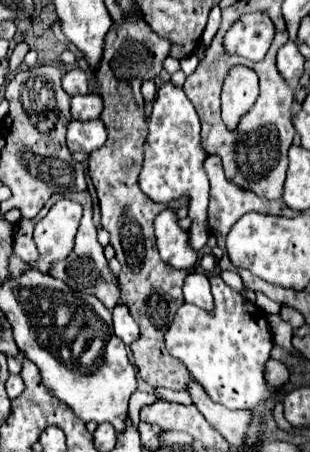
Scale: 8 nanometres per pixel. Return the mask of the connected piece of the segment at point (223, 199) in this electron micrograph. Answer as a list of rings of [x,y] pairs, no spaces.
[[[208,155],[206,161],[204,161],[204,171],[208,175],[208,181],[210,181],[210,207],[208,207],[208,223],[210,223],[210,229],[214,233],[214,237],[218,239],[218,245],[224,245],[224,237],[228,233],[228,229],[240,219],[240,215],[244,213],[250,213],[250,211],[256,211],[256,213],[274,213],[278,209],[288,209],[284,205],[284,201],[268,201],[268,199],[260,199],[258,195],[254,193],[248,193],[240,187],[236,187],[234,183],[228,183],[228,179],[224,177],[224,171],[222,171],[222,163],[220,163],[220,157],[216,155]]]

